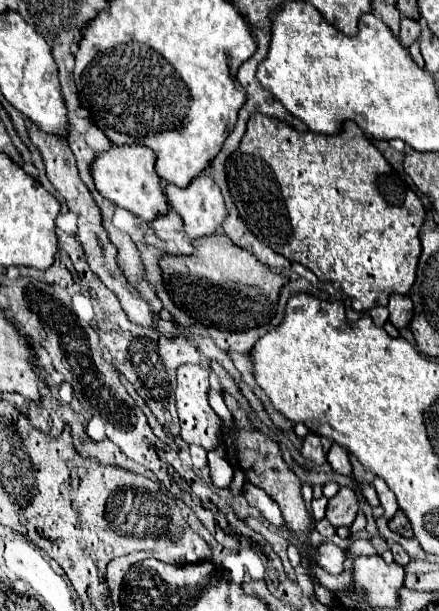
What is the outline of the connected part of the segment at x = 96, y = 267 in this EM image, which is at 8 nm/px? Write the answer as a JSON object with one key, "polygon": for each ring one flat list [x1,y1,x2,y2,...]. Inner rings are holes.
{"polygon":[[26,122,28,126,28,132,30,132,30,138,32,138,32,144,40,150,42,158,44,158,44,164,46,164,46,174,52,182,52,186,56,188,56,192,66,200,70,212,74,212,78,216,78,240,84,248,84,256,88,260,88,266,92,268,92,272,118,296,126,316,130,322,138,324,138,326,146,326,146,328,158,328,156,326,156,314,150,310,148,302,134,290,132,284,128,284,128,280,124,278,124,274,120,272,118,268,118,248,114,248,114,244,110,242,108,238,108,232,102,228,102,212,100,208,96,206,92,194,88,192,86,184,80,180,78,176,78,168,76,168,76,160,74,160,74,154,68,146,68,142,60,136,50,136,50,134,44,134,40,128,36,128,32,122]]}

